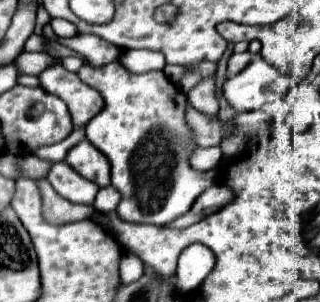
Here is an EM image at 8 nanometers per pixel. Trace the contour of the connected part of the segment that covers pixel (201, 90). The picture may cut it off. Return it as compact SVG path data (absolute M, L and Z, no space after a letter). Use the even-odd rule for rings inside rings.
M214 76L202 80L196 88L192 88L188 92L188 100L198 112L202 112L206 116L216 116L218 114L218 100L214 96Z

